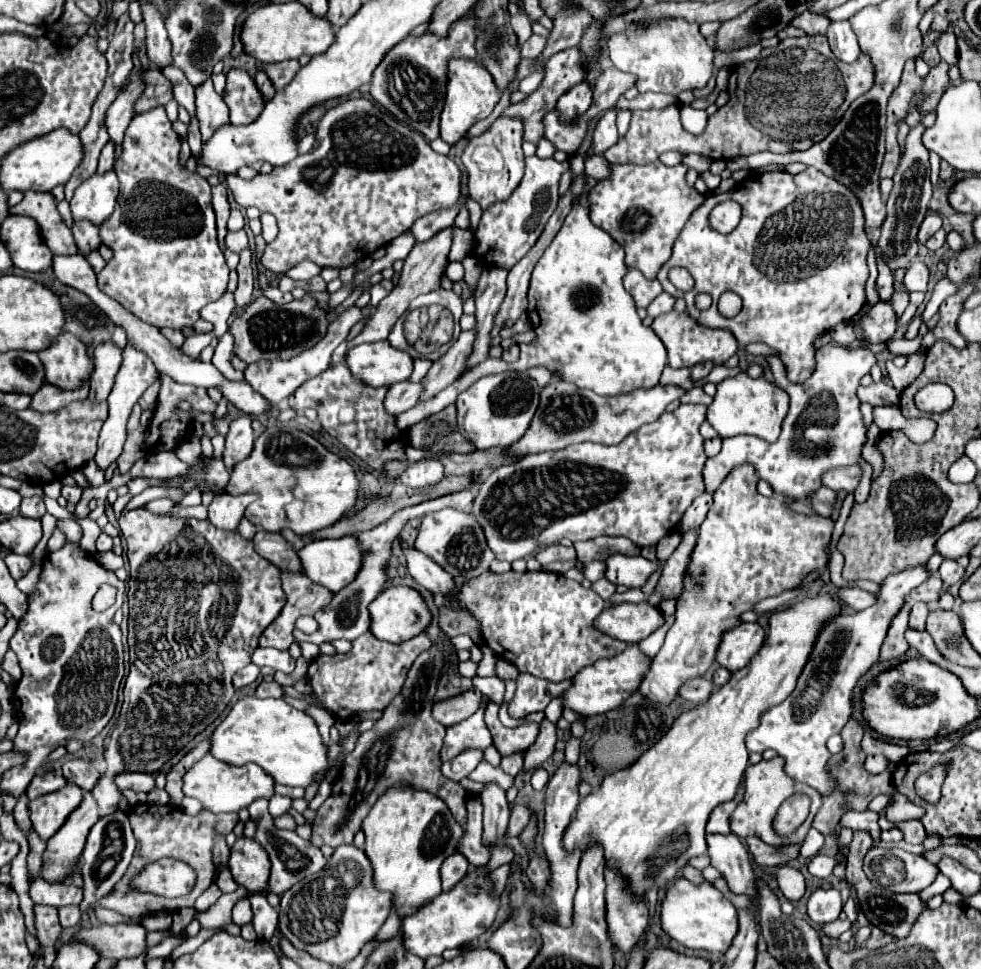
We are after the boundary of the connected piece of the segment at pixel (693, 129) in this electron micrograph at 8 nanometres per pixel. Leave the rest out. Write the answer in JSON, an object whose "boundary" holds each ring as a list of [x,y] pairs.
{"boundary":[[[685,105],[680,111],[681,123],[688,132],[700,134],[707,125],[708,114],[705,110],[697,110]]]}

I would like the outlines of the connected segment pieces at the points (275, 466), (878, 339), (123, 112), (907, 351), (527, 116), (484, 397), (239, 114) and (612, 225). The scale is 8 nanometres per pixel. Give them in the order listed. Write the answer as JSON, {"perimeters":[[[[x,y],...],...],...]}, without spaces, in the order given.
{"perimeters":[[[[270,423],[254,441],[252,453],[234,465],[226,493],[256,495],[256,501],[244,513],[256,527],[272,533],[292,529],[298,535],[308,535],[334,525],[350,513],[358,495],[358,479],[350,463],[330,453],[308,433],[292,425]]],[[[878,301],[878,305],[874,305],[874,309],[870,309],[870,313],[864,317],[862,321],[862,329],[866,333],[866,339],[870,343],[882,343],[894,337],[896,333],[896,313],[892,309],[892,305],[888,301]]],[[[134,75],[132,81],[130,81],[130,85],[128,85],[128,89],[124,93],[120,93],[116,97],[116,101],[110,105],[110,109],[106,111],[104,125],[106,125],[106,131],[108,131],[110,139],[116,141],[118,153],[122,151],[120,145],[122,145],[124,131],[130,125],[130,119],[134,117],[132,105],[140,97],[140,93],[142,93],[142,79],[140,79],[140,75]]],[[[923,323],[918,335],[914,339],[909,342],[905,342],[905,339],[897,339],[887,344],[887,347],[895,355],[911,355],[918,351],[922,343],[922,337],[924,337],[928,330],[927,325]]],[[[578,47],[564,49],[562,53],[556,53],[554,57],[550,57],[546,61],[546,65],[544,65],[544,79],[542,79],[540,87],[534,93],[530,93],[524,101],[504,109],[502,115],[506,115],[506,117],[520,117],[522,123],[524,123],[524,141],[538,143],[542,139],[542,135],[544,135],[542,133],[542,113],[548,113],[550,109],[554,109],[558,97],[562,93],[566,93],[570,87],[574,87],[576,83],[580,83],[584,77],[586,77],[586,67],[584,67],[580,49]]],[[[506,371],[500,375],[482,377],[456,399],[458,431],[480,451],[490,447],[508,447],[518,441],[530,427],[538,407],[538,393],[540,387],[526,373]]],[[[230,69],[226,73],[222,99],[230,109],[230,121],[234,125],[252,123],[264,109],[262,95],[258,93],[254,79],[244,69]]],[[[654,161],[650,165],[610,165],[610,177],[598,181],[588,191],[592,223],[608,231],[612,239],[622,245],[622,249],[626,251],[626,265],[638,269],[646,279],[656,279],[658,269],[670,259],[672,245],[678,239],[684,223],[688,221],[692,211],[704,201],[704,195],[700,195],[694,187],[686,185],[686,171],[688,169],[684,165],[668,167],[662,161]]]]}

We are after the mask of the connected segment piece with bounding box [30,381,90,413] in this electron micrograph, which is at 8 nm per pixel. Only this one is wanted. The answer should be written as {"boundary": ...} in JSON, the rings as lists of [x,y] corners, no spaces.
{"boundary":[[[86,381],[86,385],[82,385],[82,389],[74,389],[74,391],[64,391],[58,389],[56,385],[44,385],[38,393],[32,395],[30,401],[30,409],[38,411],[38,413],[50,413],[50,411],[60,411],[62,407],[66,407],[72,401],[82,401],[88,397],[88,387],[90,383]]]}

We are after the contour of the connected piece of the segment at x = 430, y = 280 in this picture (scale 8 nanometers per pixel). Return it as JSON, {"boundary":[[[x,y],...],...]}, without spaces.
{"boundary":[[[446,227],[442,231],[438,231],[432,239],[424,241],[424,243],[416,243],[410,251],[410,255],[404,259],[404,269],[400,275],[398,285],[394,287],[394,291],[374,309],[370,321],[366,323],[364,331],[354,337],[352,341],[348,341],[348,345],[360,345],[360,343],[374,343],[374,341],[384,341],[388,337],[388,333],[392,331],[394,323],[400,319],[400,315],[408,309],[408,305],[412,303],[412,299],[416,299],[418,295],[430,293],[440,289],[440,279],[446,271],[448,265],[448,253],[452,247],[452,227]]]}

